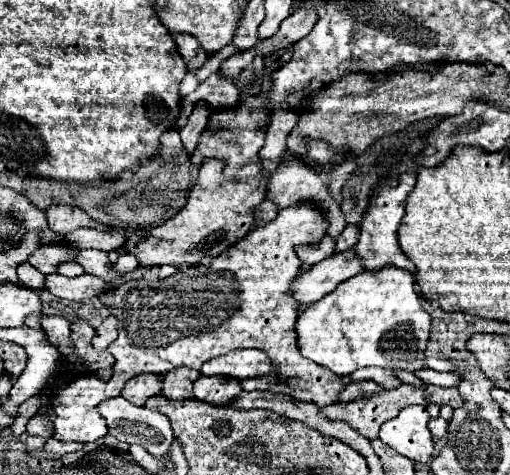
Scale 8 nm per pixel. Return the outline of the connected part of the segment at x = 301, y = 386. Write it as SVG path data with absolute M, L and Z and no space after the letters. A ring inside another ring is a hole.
M310 203L286 207L278 211L274 221L256 227L254 231L250 231L250 235L234 243L234 247L228 247L222 255L214 257L208 263L208 267L206 263L198 263L192 267L192 273L188 267L184 271L170 275L168 279L122 281L112 285L108 291L98 293L100 303L106 305L112 311L112 315L118 319L118 339L110 345L110 351L116 359L114 375L108 383L104 383L93 374L77 376L62 389L62 393L58 395L58 405L54 407L56 439L90 443L106 437L108 427L104 417L98 413L98 405L110 397L118 397L128 379L140 373L168 373L178 367L200 369L202 363L206 363L208 359L230 353L234 349L262 349L268 355L273 367L268 375L242 380L242 391L270 391L276 395L292 397L294 401L300 403L314 403L318 407L326 407L338 403L340 391L352 381L364 381L364 379L376 381L384 389L400 387L402 381L394 375L394 371L386 371L378 367L364 367L354 371L354 375L346 375L346 379L338 379L338 375L330 375L330 371L316 367L316 363L310 363L310 359L302 359L296 347L294 323L298 317L298 303L288 295L288 285L300 273L300 259L296 257L294 247L314 243L316 239L320 239L326 231L326 225L328 223L322 217L322 213Z

